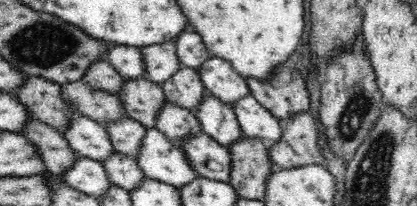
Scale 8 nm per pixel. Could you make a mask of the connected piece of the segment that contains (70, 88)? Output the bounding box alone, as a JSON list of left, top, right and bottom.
[61,81,127,123]

